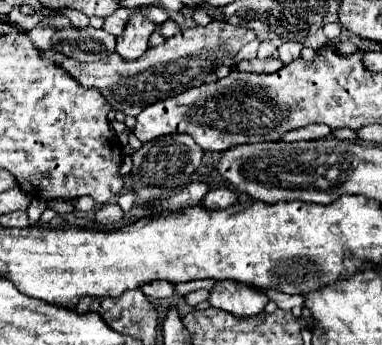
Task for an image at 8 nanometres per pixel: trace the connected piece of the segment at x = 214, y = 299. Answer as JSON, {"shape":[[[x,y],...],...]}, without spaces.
{"shape":[[[229,280],[217,282],[209,296],[209,304],[213,308],[225,310],[237,318],[251,318],[261,314],[267,302],[269,298],[257,288],[229,282]]]}

